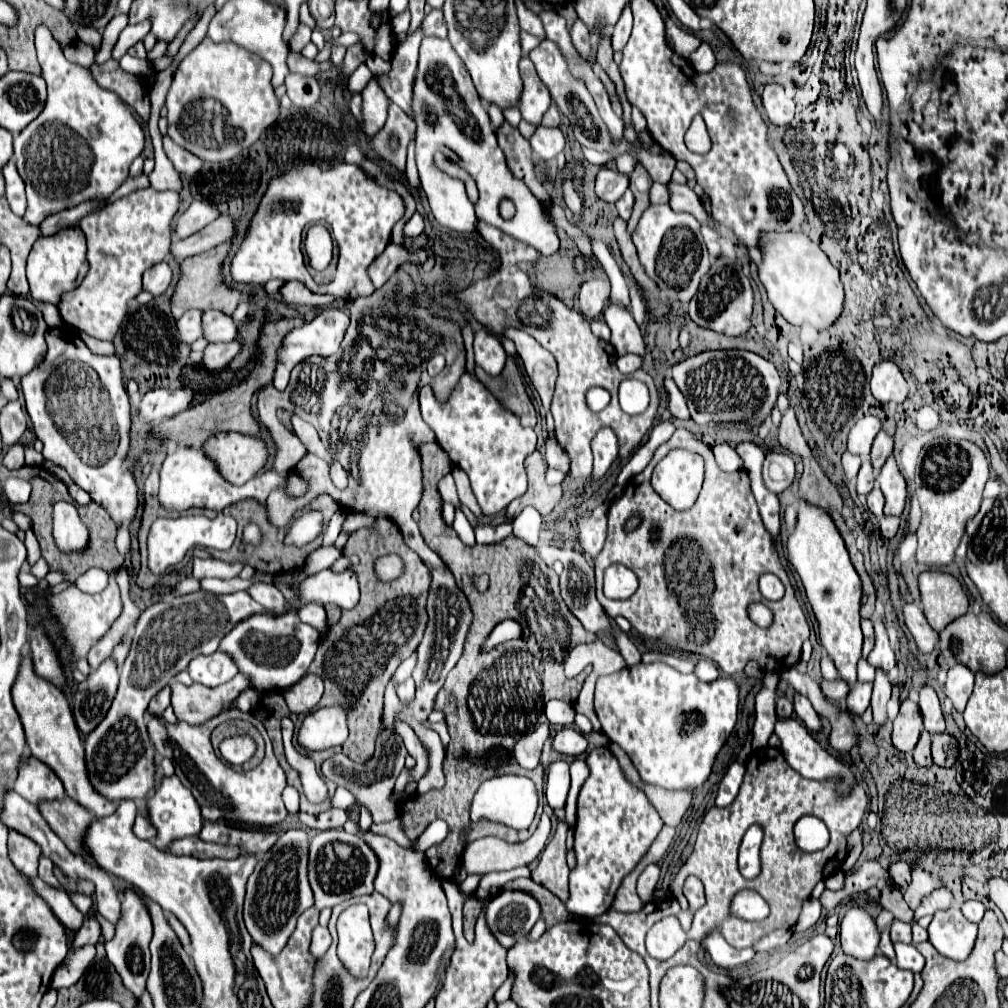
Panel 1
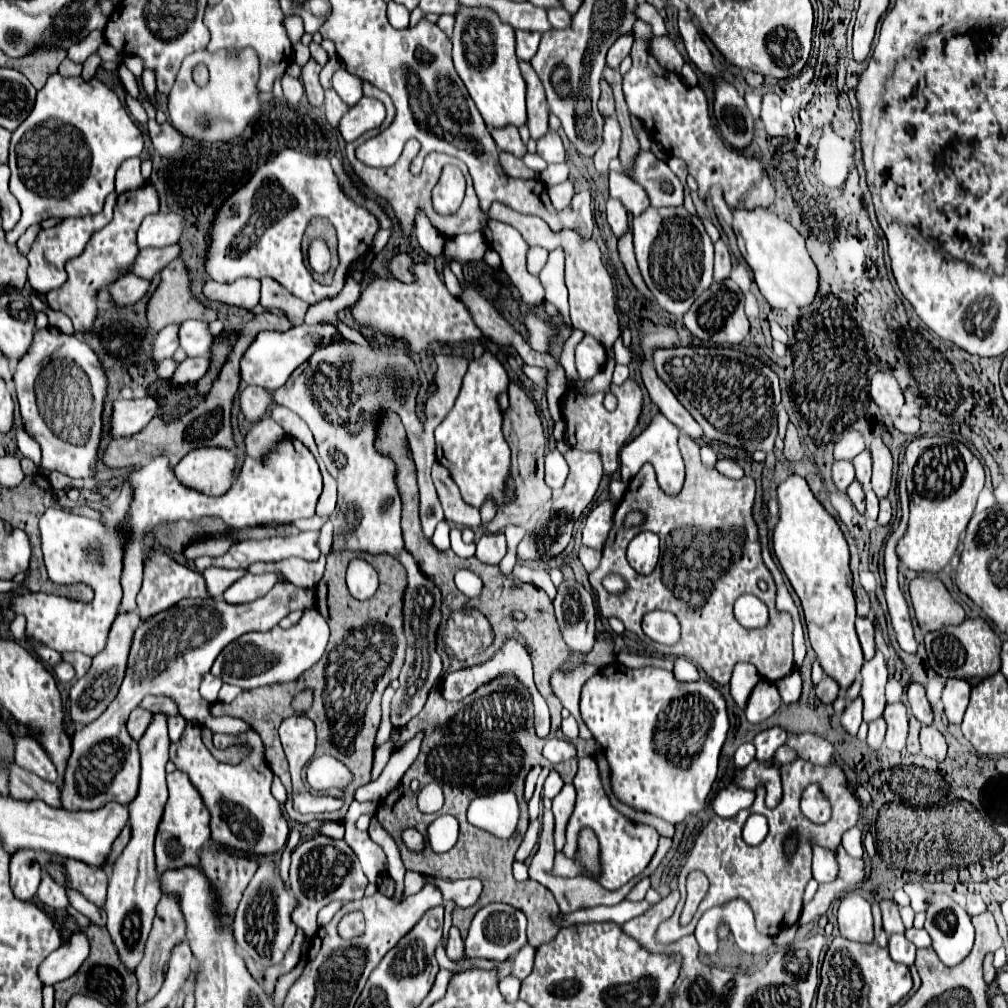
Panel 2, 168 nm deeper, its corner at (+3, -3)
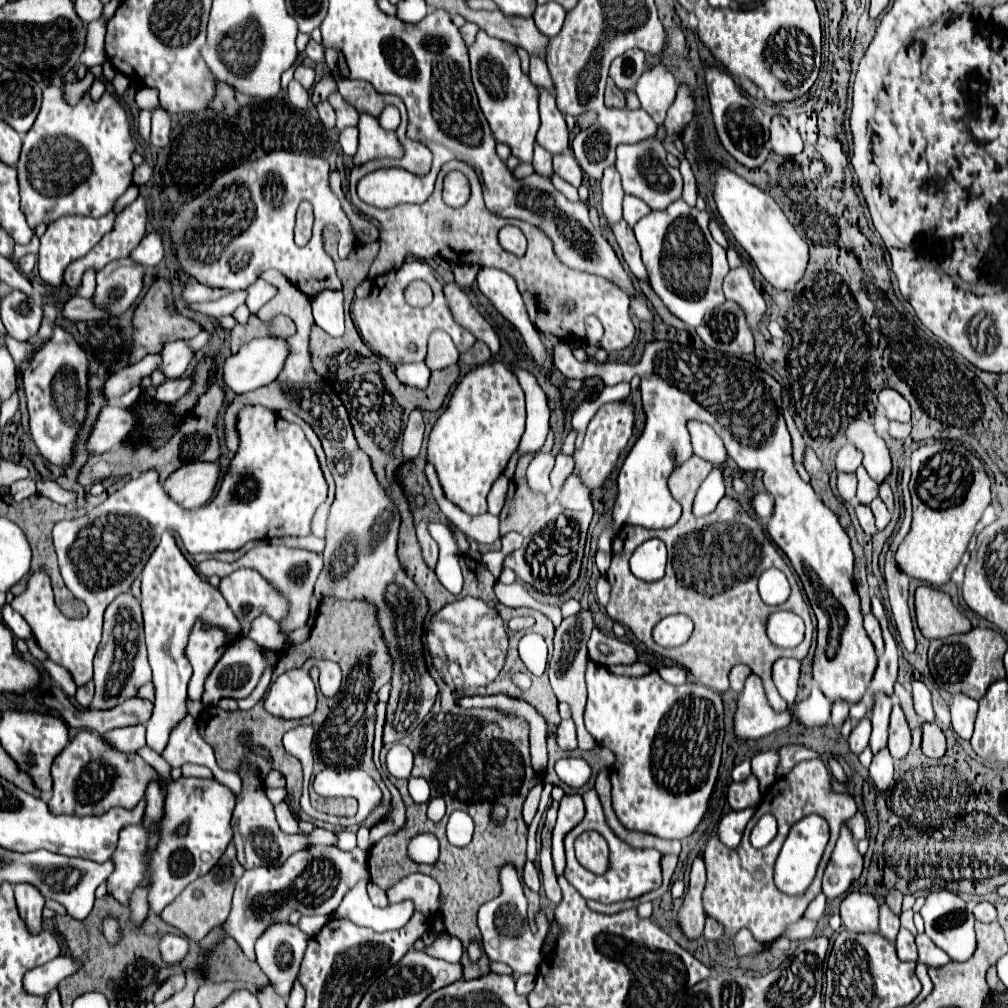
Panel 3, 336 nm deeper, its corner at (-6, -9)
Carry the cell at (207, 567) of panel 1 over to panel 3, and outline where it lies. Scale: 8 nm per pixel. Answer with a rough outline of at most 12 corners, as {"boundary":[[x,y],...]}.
{"boundary":[[259,544],[233,564],[209,558],[205,578],[257,570],[289,598],[285,630],[305,626],[321,554]]}

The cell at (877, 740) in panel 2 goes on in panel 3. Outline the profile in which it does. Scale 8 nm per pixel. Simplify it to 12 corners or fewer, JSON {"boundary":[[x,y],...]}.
{"boundary":[[887,748],[869,766],[877,790],[893,782],[893,758]]}

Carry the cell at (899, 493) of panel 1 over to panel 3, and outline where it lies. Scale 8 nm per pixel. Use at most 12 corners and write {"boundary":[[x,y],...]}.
{"boundary":[[853,420],[847,438],[863,452],[869,476],[883,484],[891,476],[885,440],[869,422]]}

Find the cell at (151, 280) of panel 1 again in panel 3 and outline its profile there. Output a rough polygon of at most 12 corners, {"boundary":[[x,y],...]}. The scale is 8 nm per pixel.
{"boundary":[[75,296],[63,306],[69,320],[109,318],[91,300]]}

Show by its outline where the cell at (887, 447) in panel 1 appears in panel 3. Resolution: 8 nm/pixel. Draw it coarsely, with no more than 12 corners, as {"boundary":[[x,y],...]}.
{"boundary":[[857,470],[857,500],[869,504],[877,494],[879,486],[867,470]]}

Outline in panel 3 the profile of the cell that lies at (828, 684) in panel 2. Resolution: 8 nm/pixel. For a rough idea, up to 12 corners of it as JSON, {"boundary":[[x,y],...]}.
{"boundary":[[837,700],[831,708],[831,722],[841,726],[849,716],[849,704]]}

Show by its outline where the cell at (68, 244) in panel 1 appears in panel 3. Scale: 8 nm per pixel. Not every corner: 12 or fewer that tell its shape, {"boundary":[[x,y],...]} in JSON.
{"boundary":[[115,210],[101,218],[63,216],[39,246],[39,276],[63,286],[71,260],[111,232]]}

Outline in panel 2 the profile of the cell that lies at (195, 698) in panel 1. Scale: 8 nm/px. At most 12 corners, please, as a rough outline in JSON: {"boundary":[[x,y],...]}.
{"boundary":[[146,696],[140,708],[178,714],[178,706],[164,696]]}

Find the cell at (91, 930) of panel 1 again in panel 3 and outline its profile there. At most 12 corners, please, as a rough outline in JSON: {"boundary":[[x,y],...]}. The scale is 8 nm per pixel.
{"boundary":[[73,956],[27,972],[23,986],[29,994],[47,996],[61,980],[73,976],[81,960]]}

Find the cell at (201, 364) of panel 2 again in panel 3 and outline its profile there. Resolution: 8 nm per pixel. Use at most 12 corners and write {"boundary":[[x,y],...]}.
{"boundary":[[193,376],[165,380],[155,400],[171,404],[193,386]]}

